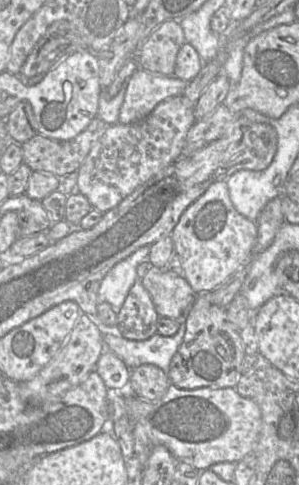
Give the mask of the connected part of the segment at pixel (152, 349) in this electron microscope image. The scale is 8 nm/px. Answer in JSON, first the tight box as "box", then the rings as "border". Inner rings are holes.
{"box":[103,322,186,373],"border":[[[181,322],[179,330],[173,336],[158,333],[142,341],[129,340],[114,330],[103,329],[105,350],[114,352],[130,368],[144,364],[152,364],[168,373],[170,363],[181,345],[186,332],[185,322]]]}

